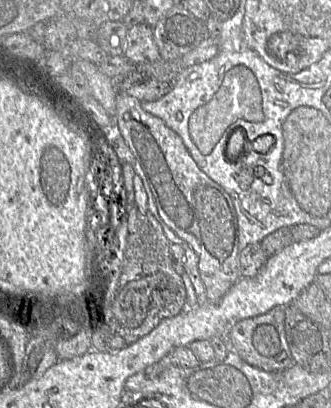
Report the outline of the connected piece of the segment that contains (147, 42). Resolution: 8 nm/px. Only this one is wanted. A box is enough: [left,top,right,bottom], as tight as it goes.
[123,23,160,63]

